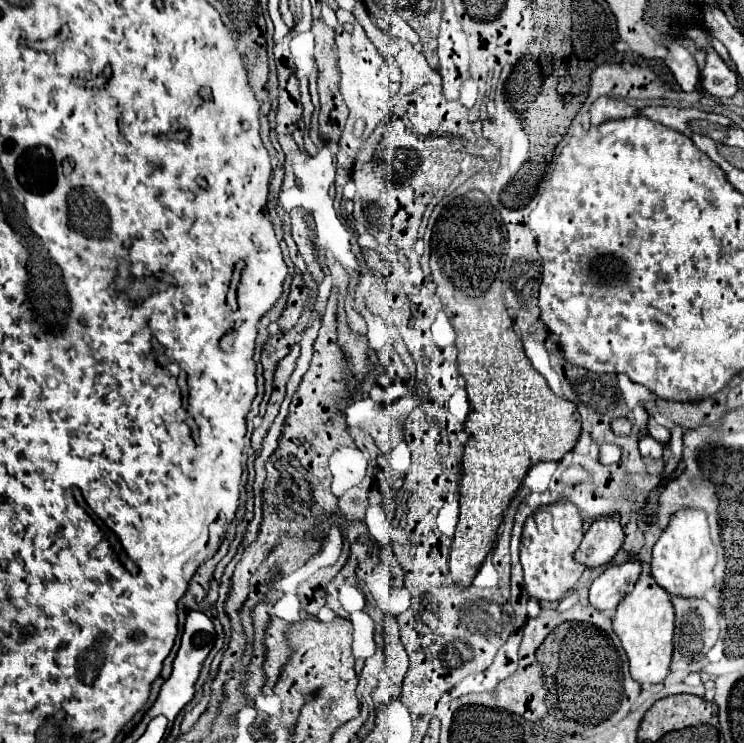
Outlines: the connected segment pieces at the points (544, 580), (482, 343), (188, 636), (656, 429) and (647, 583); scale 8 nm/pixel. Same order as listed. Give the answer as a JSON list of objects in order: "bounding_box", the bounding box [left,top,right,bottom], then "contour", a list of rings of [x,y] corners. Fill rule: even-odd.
[{"bounding_box":[521,504,585,602],"contour":[[[573,504],[543,506],[527,518],[521,536],[521,566],[525,572],[525,590],[531,598],[539,602],[561,600],[565,592],[569,592],[581,578],[585,568],[581,568],[581,564],[573,560],[573,554],[583,538],[581,528],[583,520],[579,512],[573,508]]]},{"bounding_box":[431,192,581,588],"contour":[[[455,192],[447,198],[447,202],[441,206],[441,214],[439,218],[435,220],[435,226],[433,226],[433,236],[431,236],[431,274],[433,274],[433,282],[437,284],[437,294],[441,298],[441,304],[443,304],[443,312],[449,316],[453,328],[455,328],[455,346],[459,350],[459,358],[457,358],[457,364],[459,364],[459,372],[461,376],[465,378],[465,388],[467,388],[467,394],[469,394],[469,404],[471,404],[471,412],[467,416],[467,422],[465,422],[465,432],[469,434],[469,440],[465,444],[465,452],[463,452],[463,468],[465,468],[465,474],[463,474],[463,480],[461,480],[461,498],[459,498],[459,504],[461,504],[461,512],[459,512],[459,524],[457,524],[457,532],[455,532],[455,542],[453,542],[453,548],[451,548],[451,578],[457,586],[461,588],[467,588],[477,570],[481,568],[481,564],[485,562],[485,558],[491,554],[493,550],[493,542],[497,540],[497,528],[503,520],[503,512],[507,510],[511,498],[515,496],[515,492],[519,490],[527,470],[537,464],[537,462],[559,462],[567,452],[571,452],[577,444],[577,438],[581,434],[581,418],[579,418],[579,412],[575,408],[573,402],[565,400],[565,398],[559,398],[551,392],[551,388],[547,386],[545,378],[531,366],[529,358],[525,356],[523,352],[523,346],[521,346],[521,338],[515,334],[513,330],[513,322],[507,314],[507,308],[505,308],[505,302],[503,302],[503,290],[501,290],[501,268],[505,264],[505,258],[507,258],[507,252],[511,250],[511,242],[515,240],[515,236],[503,226],[503,224],[493,224],[493,218],[481,218],[477,212],[471,210],[471,204],[469,204],[469,198],[461,192]],[[449,248],[453,248],[453,268],[451,268],[451,260],[449,260]]]},{"bounding_box":[141,612,215,722],"contour":[[[189,612],[187,616],[187,622],[185,622],[185,630],[183,630],[183,638],[181,638],[181,648],[173,660],[173,672],[171,676],[163,682],[161,686],[161,692],[155,700],[155,704],[145,712],[143,720],[141,722],[149,722],[151,718],[155,716],[165,716],[169,722],[175,720],[175,716],[181,712],[181,708],[191,702],[195,690],[193,690],[193,684],[199,676],[199,670],[201,670],[201,662],[207,658],[209,650],[213,648],[213,642],[215,642],[215,628],[213,628],[213,622],[201,614],[201,612]]]},{"bounding_box":[647,416,671,444],"contour":[[[649,416],[649,420],[647,420],[647,430],[649,430],[649,434],[651,434],[657,442],[661,442],[661,444],[667,444],[667,440],[669,440],[669,436],[671,436],[671,434],[669,434],[669,428],[657,424],[655,416]]]},{"bounding_box":[613,568,673,684],"contour":[[[647,568],[641,572],[635,588],[619,602],[613,616],[613,632],[619,636],[621,646],[629,658],[631,676],[639,684],[659,684],[669,674],[673,652],[673,604],[657,586]]]}]

